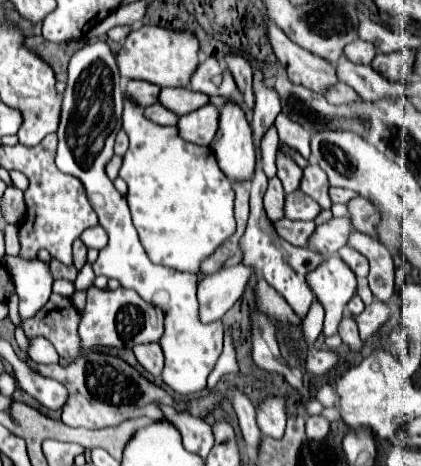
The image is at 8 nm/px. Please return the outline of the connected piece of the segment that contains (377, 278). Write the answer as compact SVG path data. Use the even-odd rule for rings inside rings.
M356 230L350 236L350 246L362 252L370 262L368 282L374 298L382 302L390 300L390 296L394 294L394 260L390 250L382 242L364 236Z

